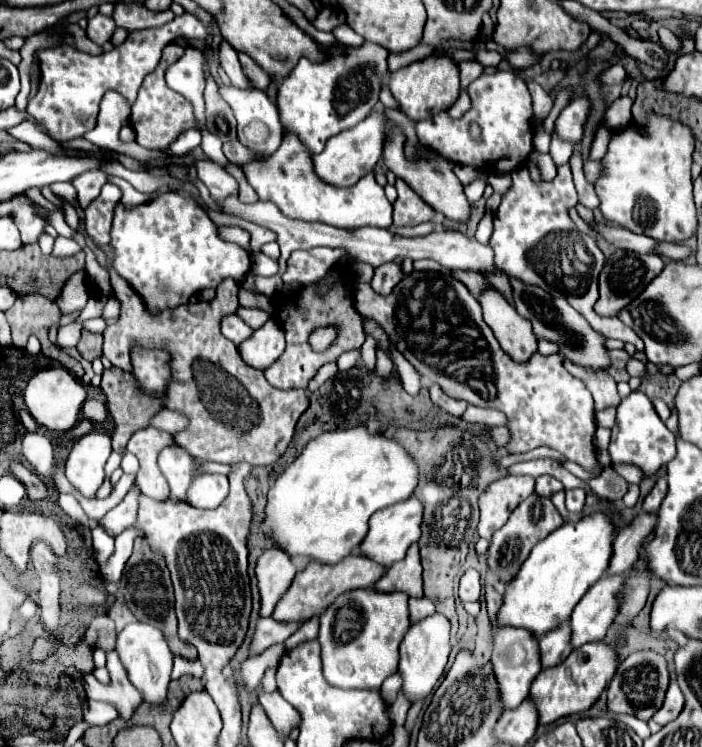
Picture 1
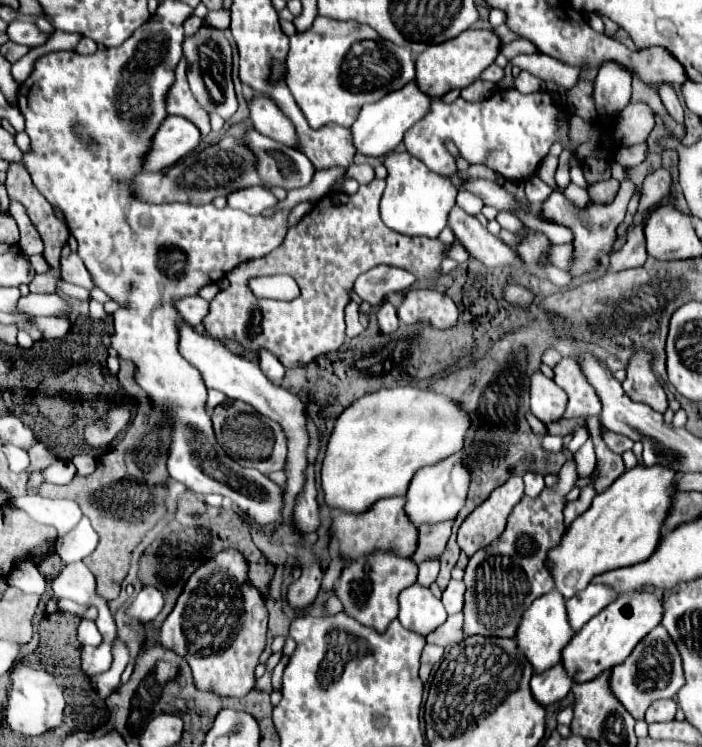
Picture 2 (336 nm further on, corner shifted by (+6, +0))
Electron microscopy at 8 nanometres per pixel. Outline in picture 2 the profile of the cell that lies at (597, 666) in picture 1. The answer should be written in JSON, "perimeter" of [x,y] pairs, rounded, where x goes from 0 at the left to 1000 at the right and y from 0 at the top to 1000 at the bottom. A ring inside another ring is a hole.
{"perimeter":[[[925,793],[890,795],[887,801],[873,803],[848,827],[842,827],[799,870],[799,886],[805,900],[819,913],[839,913],[856,905],[862,897],[887,889],[899,870],[939,835],[942,822],[944,822],[942,806]]]}

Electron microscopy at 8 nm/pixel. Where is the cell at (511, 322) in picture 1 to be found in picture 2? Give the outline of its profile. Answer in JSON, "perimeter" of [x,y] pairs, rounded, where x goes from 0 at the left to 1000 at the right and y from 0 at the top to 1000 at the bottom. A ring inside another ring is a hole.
{"perimeter":[[[765,495],[756,501],[754,527],[756,527],[756,552],[771,565],[791,565],[802,557],[808,527],[774,498]]]}

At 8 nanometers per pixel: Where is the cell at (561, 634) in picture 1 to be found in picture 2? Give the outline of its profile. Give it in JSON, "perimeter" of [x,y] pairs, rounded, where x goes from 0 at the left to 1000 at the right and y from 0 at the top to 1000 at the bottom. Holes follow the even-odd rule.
{"perimeter":[[[839,782],[830,793],[825,793],[819,801],[808,803],[808,827],[811,838],[822,846],[830,835],[836,835],[848,822],[853,822],[870,803],[876,803],[876,795],[870,790],[859,790],[853,782]]]}

